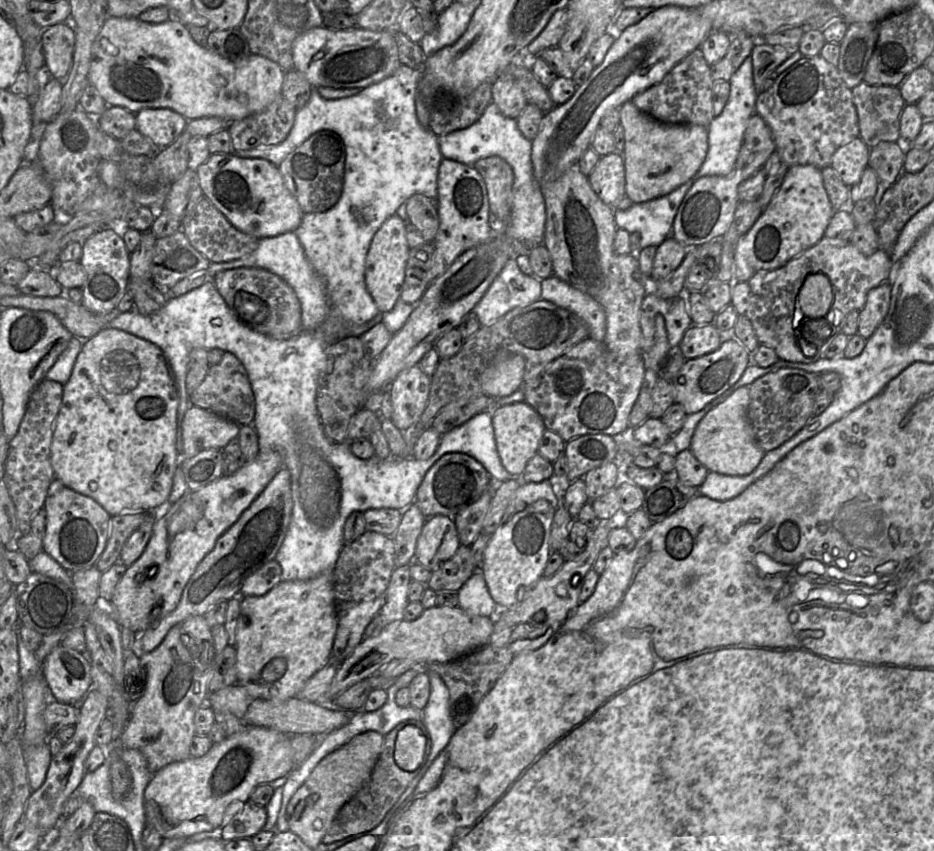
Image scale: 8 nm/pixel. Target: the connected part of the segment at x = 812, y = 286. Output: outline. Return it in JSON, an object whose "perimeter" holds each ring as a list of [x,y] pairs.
{"perimeter":[[[822,272],[808,275],[798,295],[798,327],[803,325],[806,319],[817,320],[825,317],[833,300],[834,293],[829,278]]]}

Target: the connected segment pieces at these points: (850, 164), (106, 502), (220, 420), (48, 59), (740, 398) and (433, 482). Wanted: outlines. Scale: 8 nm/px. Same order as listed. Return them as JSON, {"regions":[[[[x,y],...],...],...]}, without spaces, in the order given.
{"regions":[[[[858,136],[834,152],[831,166],[843,182],[852,187],[860,181],[869,164],[869,156],[870,147]]],[[[110,326],[103,328],[96,335],[83,340],[72,374],[68,382],[63,385],[62,404],[54,423],[53,440],[50,448],[51,465],[55,477],[71,490],[96,501],[111,517],[128,511],[161,511],[167,505],[172,490],[173,477],[178,467],[178,454],[175,447],[178,405],[176,379],[163,351],[154,343],[131,333]]],[[[190,405],[182,422],[183,453],[181,459],[190,459],[209,449],[222,450],[231,439],[238,436],[240,425],[210,411]]],[[[59,23],[42,30],[45,70],[54,78],[65,78],[72,66],[75,31],[71,23]]],[[[749,385],[742,386],[710,410],[699,422],[690,449],[708,471],[725,475],[748,475],[763,459],[766,452],[758,445],[747,417],[749,402]]],[[[459,452],[446,453],[425,474],[415,503],[426,518],[441,514],[454,519],[458,512],[477,501],[493,482],[484,466],[472,456]]]]}

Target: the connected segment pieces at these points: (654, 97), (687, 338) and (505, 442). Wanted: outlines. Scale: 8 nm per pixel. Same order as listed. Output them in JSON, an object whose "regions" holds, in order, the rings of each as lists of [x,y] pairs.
{"regions":[[[[697,48],[677,63],[659,83],[638,93],[631,101],[639,110],[661,122],[708,127],[715,117],[712,100],[714,83],[710,65],[702,50]]],[[[693,324],[684,334],[679,349],[686,360],[701,357],[717,350],[724,334],[713,324]]],[[[525,401],[495,406],[492,411],[497,451],[504,468],[515,478],[521,478],[527,462],[538,454],[542,436],[546,430],[539,413]]]]}

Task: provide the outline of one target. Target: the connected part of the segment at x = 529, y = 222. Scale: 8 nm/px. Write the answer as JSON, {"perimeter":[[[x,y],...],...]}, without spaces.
{"perimeter":[[[490,102],[476,122],[464,129],[455,130],[446,135],[438,136],[438,143],[443,158],[456,160],[469,166],[473,166],[477,160],[489,156],[499,156],[504,159],[512,167],[514,174],[511,216],[509,221],[506,223],[490,212],[489,225],[492,230],[495,228],[495,224],[506,225],[505,236],[514,238],[526,245],[537,246],[543,244],[547,220],[545,198],[540,184],[533,175],[533,166],[531,161],[532,141],[526,139],[520,132],[516,119],[504,116],[499,111],[496,104],[494,102]]]}

